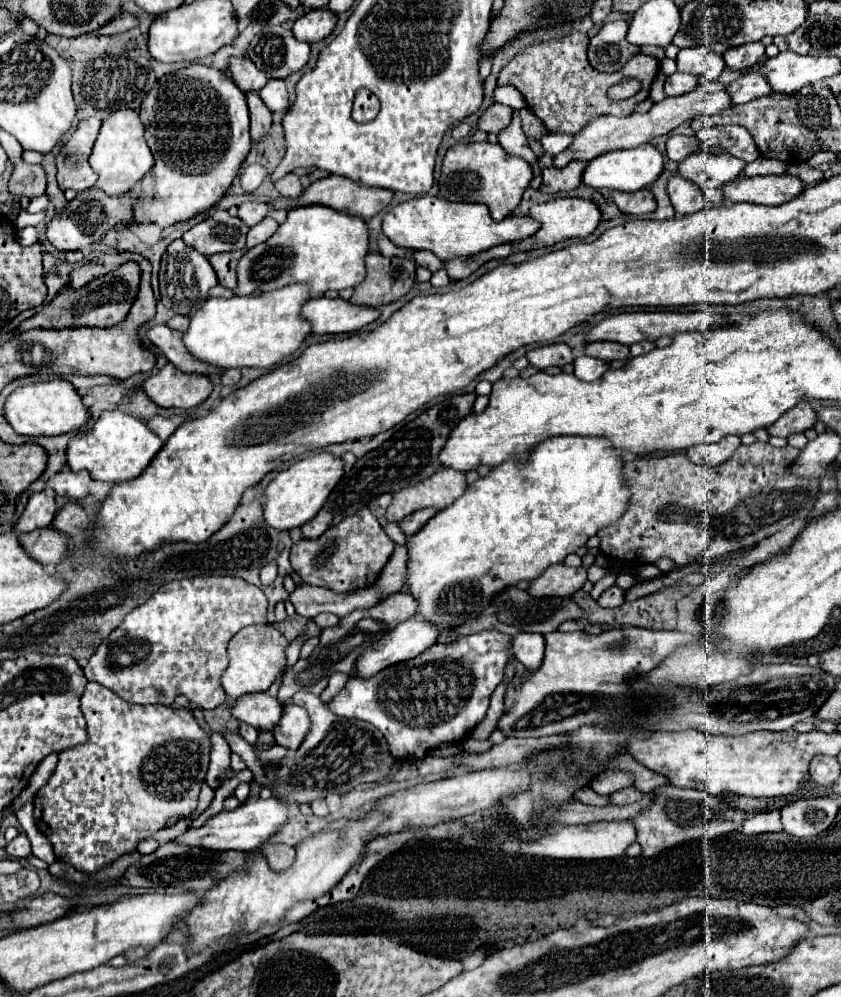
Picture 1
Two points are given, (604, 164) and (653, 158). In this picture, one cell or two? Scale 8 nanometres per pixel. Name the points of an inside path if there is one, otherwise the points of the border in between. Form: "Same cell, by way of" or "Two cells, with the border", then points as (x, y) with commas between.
Same cell, by way of (629, 166), (642, 159)

